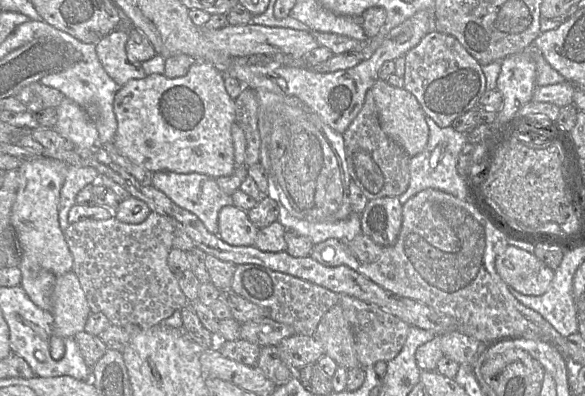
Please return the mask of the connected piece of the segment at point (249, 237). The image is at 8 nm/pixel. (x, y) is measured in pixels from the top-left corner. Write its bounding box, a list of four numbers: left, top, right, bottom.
[218,205,259,246]

